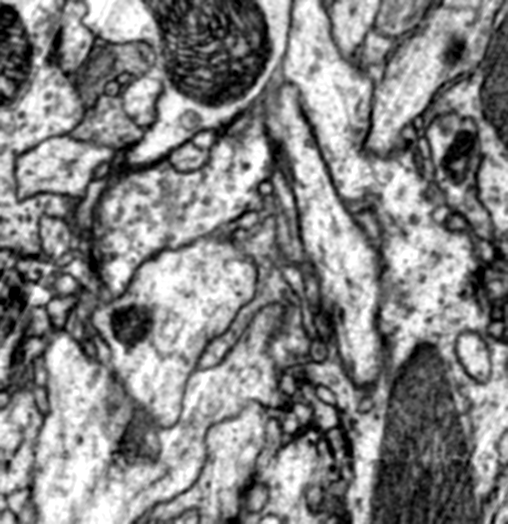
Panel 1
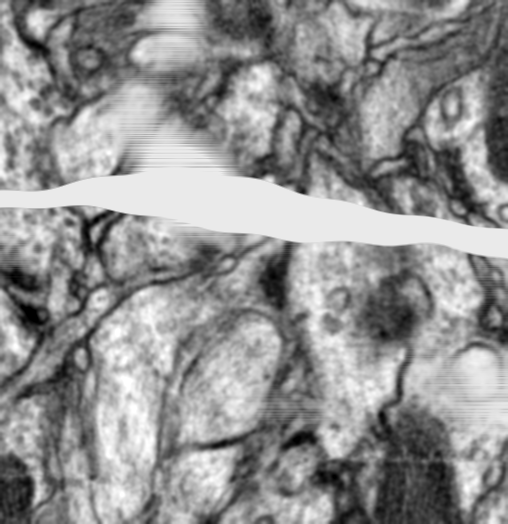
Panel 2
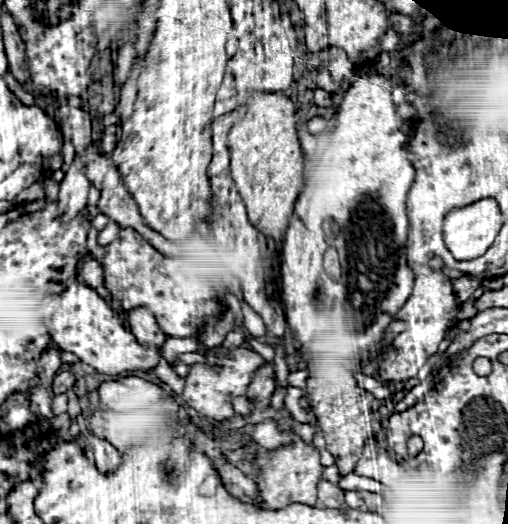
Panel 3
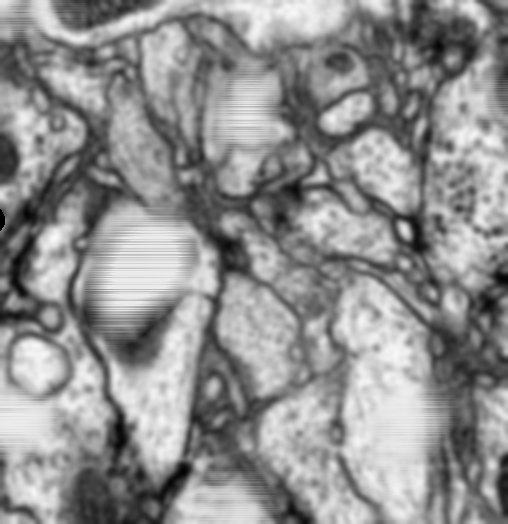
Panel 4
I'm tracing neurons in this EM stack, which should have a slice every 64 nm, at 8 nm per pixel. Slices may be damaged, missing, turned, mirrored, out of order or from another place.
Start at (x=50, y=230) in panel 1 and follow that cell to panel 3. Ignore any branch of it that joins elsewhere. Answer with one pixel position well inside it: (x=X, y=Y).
(x=72, y=192)

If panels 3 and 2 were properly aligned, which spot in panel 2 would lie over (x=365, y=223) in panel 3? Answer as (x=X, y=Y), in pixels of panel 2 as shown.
(x=367, y=341)

